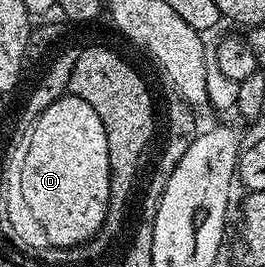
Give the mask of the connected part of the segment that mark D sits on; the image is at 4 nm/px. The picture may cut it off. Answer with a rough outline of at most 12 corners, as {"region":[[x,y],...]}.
{"region":[[69,93],[32,125],[22,188],[63,247],[110,204],[104,125]]}

